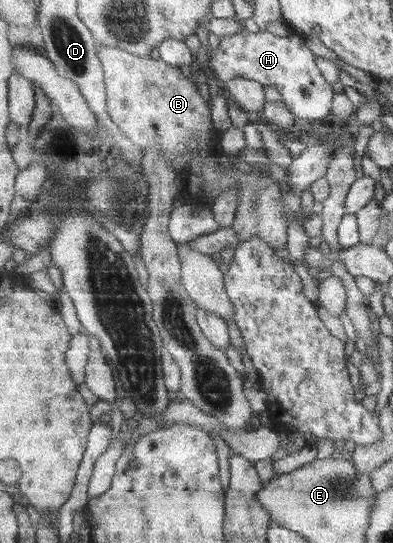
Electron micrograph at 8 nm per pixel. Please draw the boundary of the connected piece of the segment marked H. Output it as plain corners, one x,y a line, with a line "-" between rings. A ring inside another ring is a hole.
244,29
241,33
220,38
218,47
203,55
202,59
213,76
226,83
237,77
246,77
264,86
278,87
282,101
296,117
323,120
332,112
335,94
333,85
325,81
319,67
315,65
315,55
298,33
279,37
267,30
253,33

